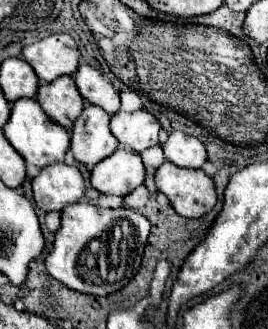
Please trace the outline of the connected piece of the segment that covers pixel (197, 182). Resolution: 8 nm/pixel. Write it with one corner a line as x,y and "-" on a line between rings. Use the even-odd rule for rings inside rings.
166,161
156,171
156,187
170,199
178,215
198,219
218,201
214,181
202,169
180,169

